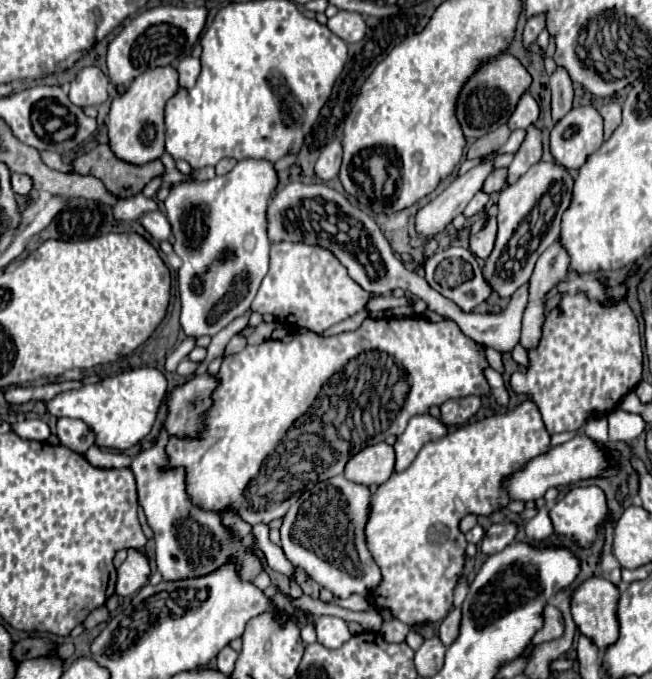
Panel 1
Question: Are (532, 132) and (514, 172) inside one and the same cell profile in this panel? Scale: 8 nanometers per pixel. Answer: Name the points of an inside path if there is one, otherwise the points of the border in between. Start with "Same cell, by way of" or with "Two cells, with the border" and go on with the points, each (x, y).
Same cell, by way of (523, 152)

